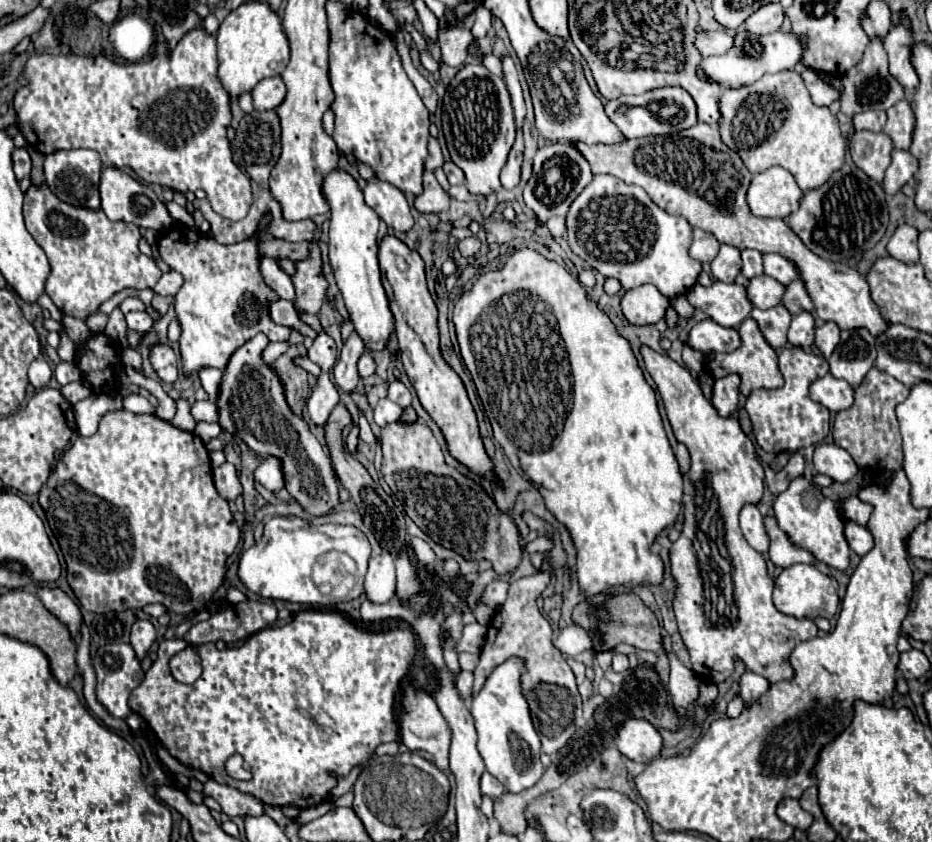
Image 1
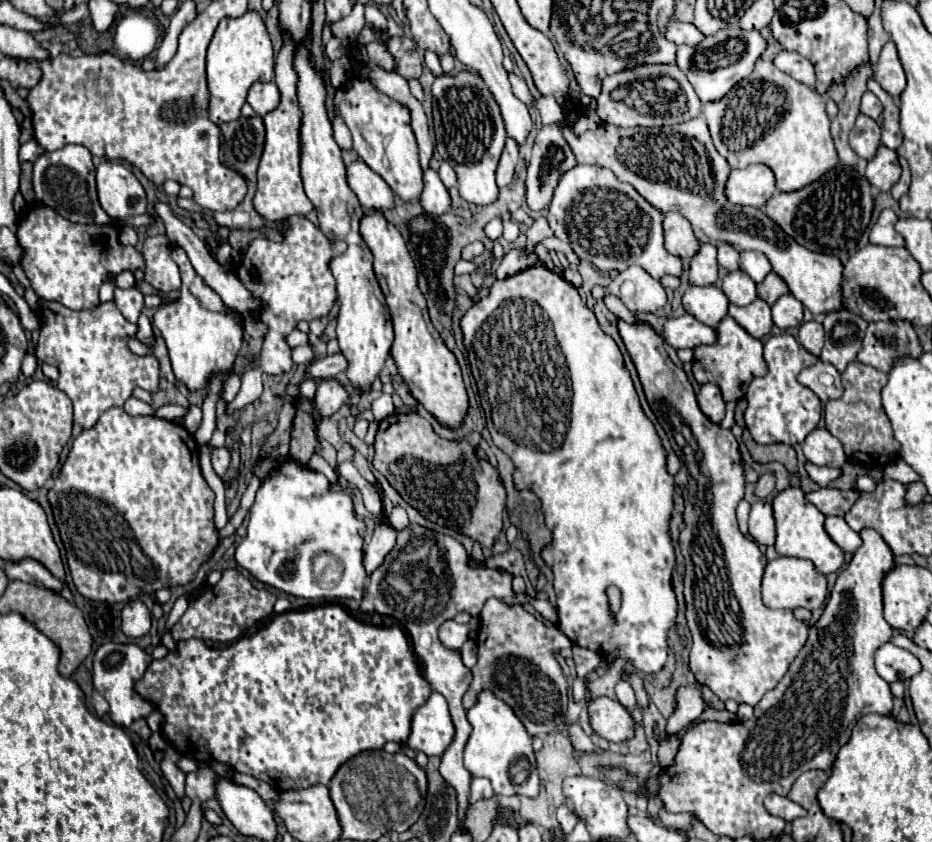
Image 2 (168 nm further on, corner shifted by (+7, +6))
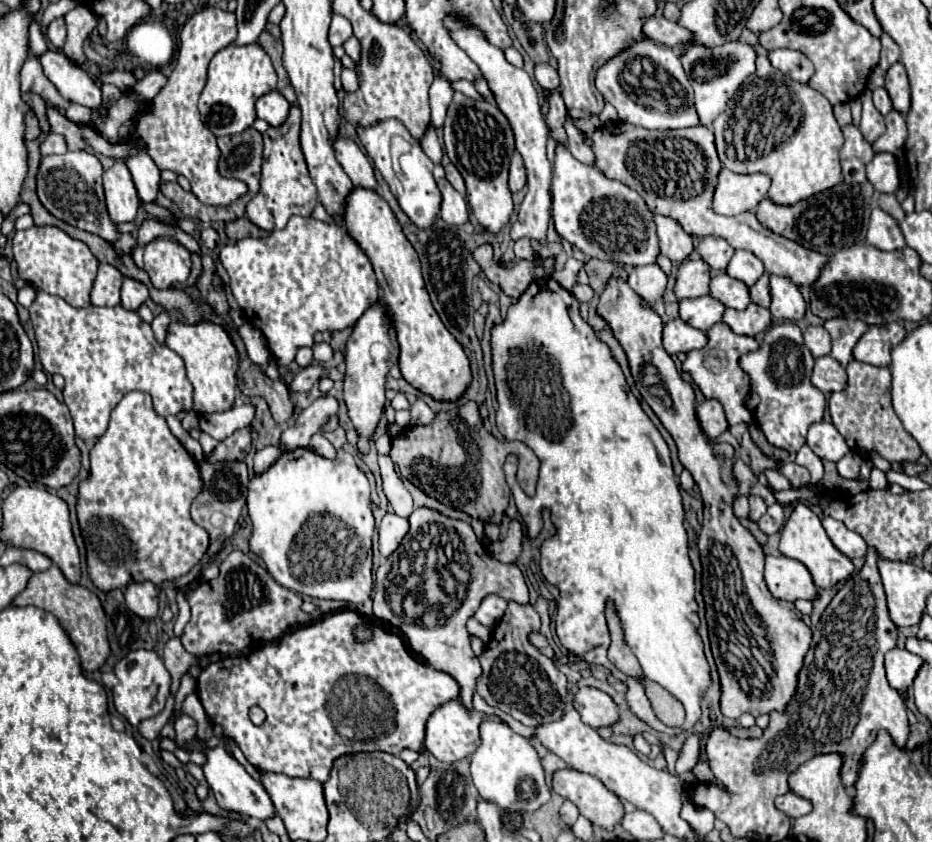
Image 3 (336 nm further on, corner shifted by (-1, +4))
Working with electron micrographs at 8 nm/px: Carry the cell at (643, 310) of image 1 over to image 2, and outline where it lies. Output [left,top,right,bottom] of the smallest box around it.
[592,265,666,315]

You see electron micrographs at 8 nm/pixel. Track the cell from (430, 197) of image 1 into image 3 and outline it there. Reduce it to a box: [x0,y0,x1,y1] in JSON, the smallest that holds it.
[438,181,468,225]

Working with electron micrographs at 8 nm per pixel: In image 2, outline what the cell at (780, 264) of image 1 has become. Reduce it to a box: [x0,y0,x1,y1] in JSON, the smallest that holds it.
[740,251,772,283]

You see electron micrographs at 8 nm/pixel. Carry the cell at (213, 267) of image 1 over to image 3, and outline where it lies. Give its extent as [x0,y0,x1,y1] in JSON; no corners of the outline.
[166,321,238,413]

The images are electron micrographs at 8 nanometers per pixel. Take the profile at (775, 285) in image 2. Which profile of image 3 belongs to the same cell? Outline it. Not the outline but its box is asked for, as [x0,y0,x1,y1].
[750,273,772,307]

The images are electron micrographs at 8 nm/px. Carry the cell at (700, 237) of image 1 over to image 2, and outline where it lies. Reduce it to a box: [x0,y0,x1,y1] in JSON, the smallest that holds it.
[662,211,700,259]

